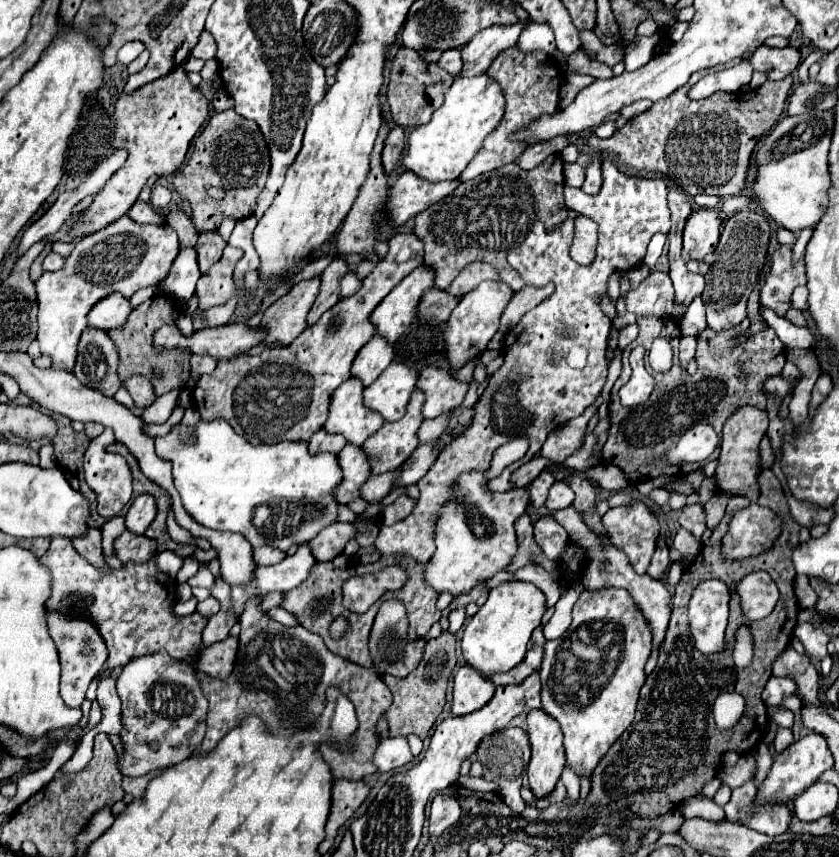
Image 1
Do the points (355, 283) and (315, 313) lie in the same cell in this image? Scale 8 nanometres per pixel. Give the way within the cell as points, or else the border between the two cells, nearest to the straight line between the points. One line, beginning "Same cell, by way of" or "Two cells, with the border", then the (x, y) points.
Two cells, with the border (340, 298), (339, 294), (341, 278), (345, 276), (345, 274), (348, 274), (350, 271), (354, 270)

